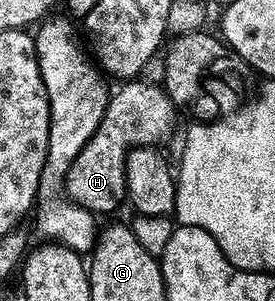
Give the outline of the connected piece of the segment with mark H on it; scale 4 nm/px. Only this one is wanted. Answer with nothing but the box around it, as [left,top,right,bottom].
[66,78,176,214]

